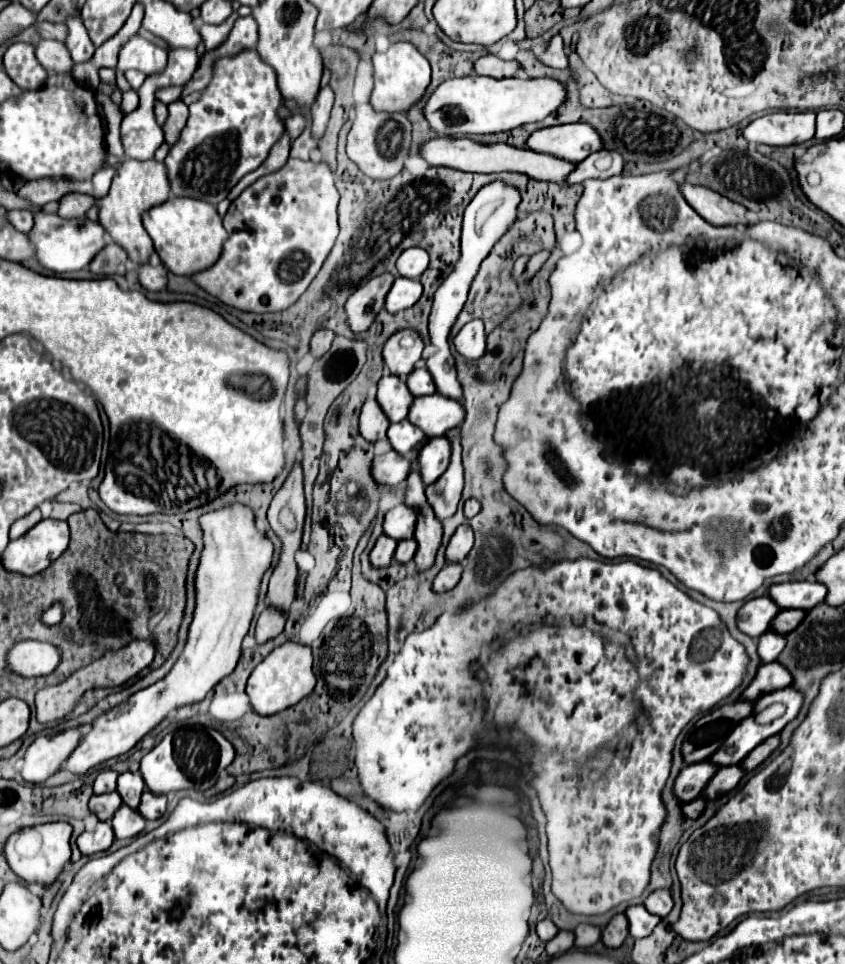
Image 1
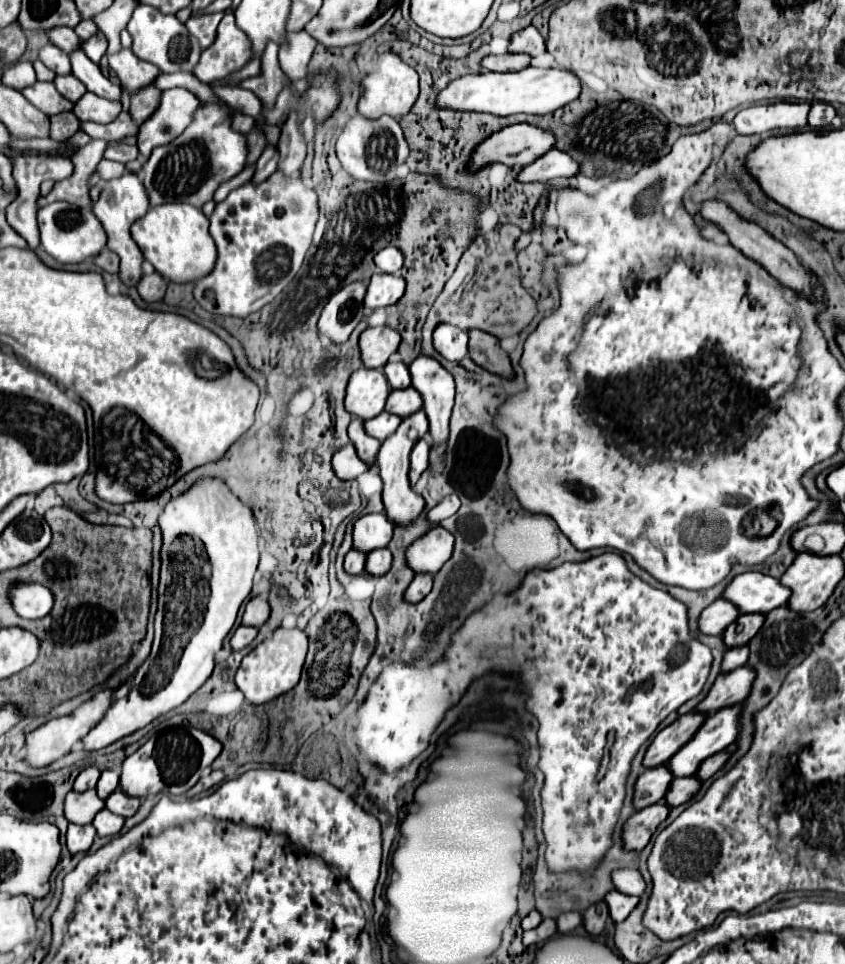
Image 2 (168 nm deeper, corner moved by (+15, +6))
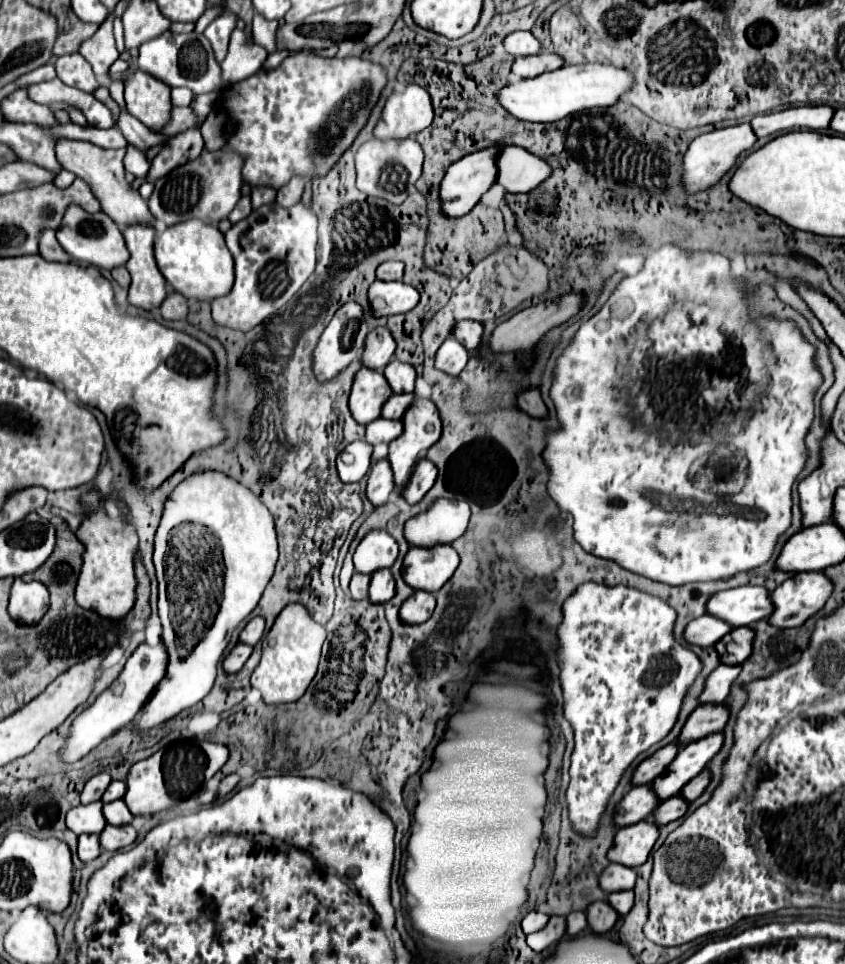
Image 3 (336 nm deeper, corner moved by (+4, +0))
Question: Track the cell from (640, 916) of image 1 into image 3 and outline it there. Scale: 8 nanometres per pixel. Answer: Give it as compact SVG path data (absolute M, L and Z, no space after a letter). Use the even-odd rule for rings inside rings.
M618 891L608 895L608 903L624 917L630 913L632 905L634 905L634 891Z

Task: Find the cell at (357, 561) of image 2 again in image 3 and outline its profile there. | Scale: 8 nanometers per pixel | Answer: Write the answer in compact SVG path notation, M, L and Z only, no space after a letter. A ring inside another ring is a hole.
M354 573L350 581L352 599L364 599L368 595L368 585L370 585L370 577L364 577L362 573Z

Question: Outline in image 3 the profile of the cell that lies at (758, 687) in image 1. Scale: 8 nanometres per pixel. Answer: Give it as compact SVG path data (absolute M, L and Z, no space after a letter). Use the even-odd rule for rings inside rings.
M726 703L698 705L694 709L694 713L688 717L688 721L686 721L686 725L678 737L678 743L686 745L686 743L702 739L710 733L722 731L728 723L728 717L730 717L730 711L728 711Z

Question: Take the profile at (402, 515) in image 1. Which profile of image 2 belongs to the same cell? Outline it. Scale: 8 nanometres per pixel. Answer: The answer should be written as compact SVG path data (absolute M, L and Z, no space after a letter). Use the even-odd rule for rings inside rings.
M369 513L355 521L353 527L353 549L361 553L371 553L375 549L387 547L393 535L393 523L383 513Z

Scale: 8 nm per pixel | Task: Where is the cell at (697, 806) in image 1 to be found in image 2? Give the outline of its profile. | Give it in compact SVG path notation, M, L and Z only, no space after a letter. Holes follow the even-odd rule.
M661 801L657 805L651 805L647 809L641 809L637 813L633 813L625 823L623 823L623 847L627 851L641 851L651 835L655 833L655 829L659 827L661 821L665 821L665 817L669 815L669 807Z

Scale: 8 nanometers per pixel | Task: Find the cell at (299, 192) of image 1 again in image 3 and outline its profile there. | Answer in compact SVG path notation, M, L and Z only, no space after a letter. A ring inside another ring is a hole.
M298 201L290 209L276 203L254 209L244 221L226 231L226 245L234 257L236 281L228 295L210 301L212 319L230 329L250 331L286 305L316 267L318 217L312 207Z

